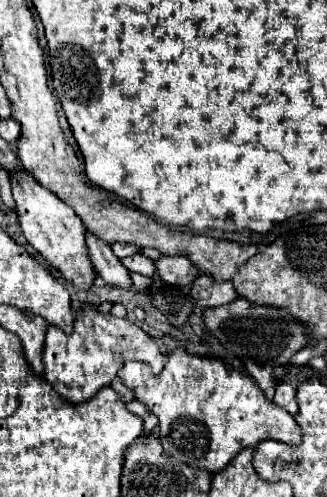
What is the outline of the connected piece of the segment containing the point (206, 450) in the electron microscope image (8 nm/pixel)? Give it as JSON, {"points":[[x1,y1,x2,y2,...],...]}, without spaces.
{"points":[[177,348,167,356,159,374,153,374,139,360,129,360,119,370,119,378,159,418,165,452,193,468,205,468,215,474,239,450,253,448,267,438,285,444,301,442,301,428,295,418,279,404,267,400,247,372,235,370,217,356,199,356]]}

